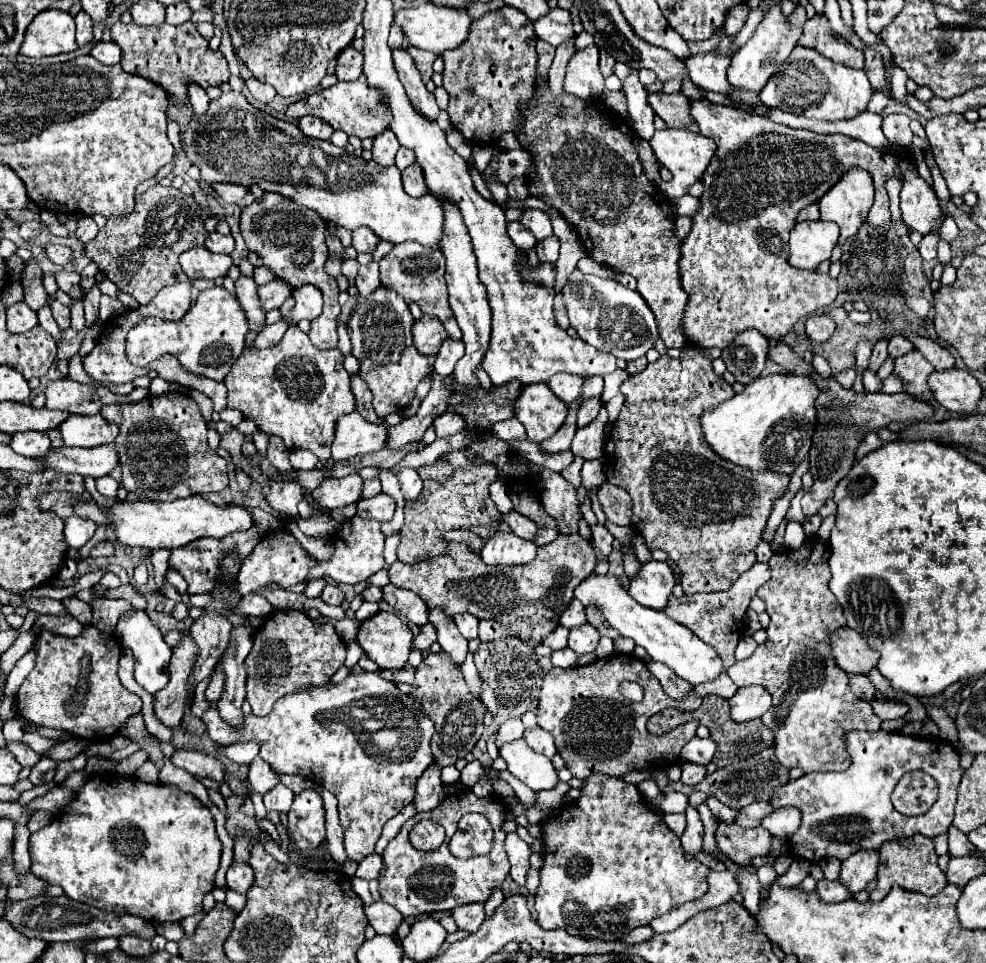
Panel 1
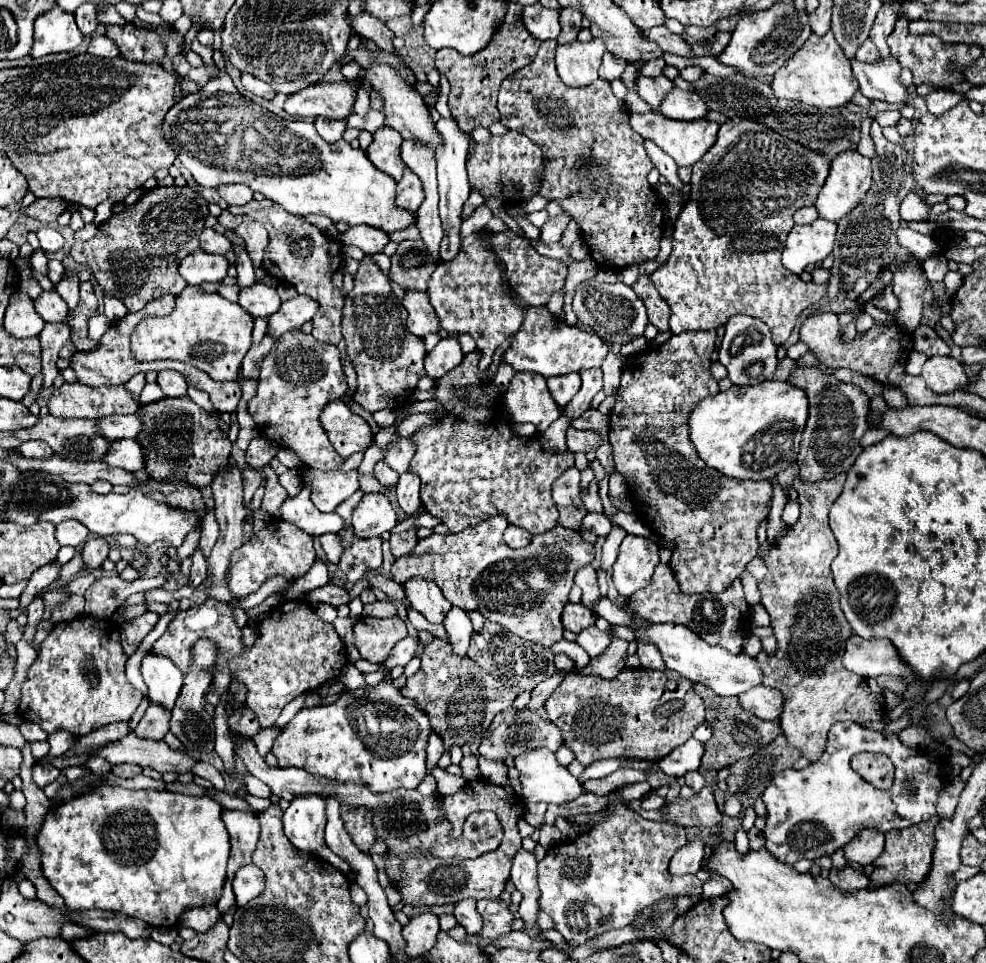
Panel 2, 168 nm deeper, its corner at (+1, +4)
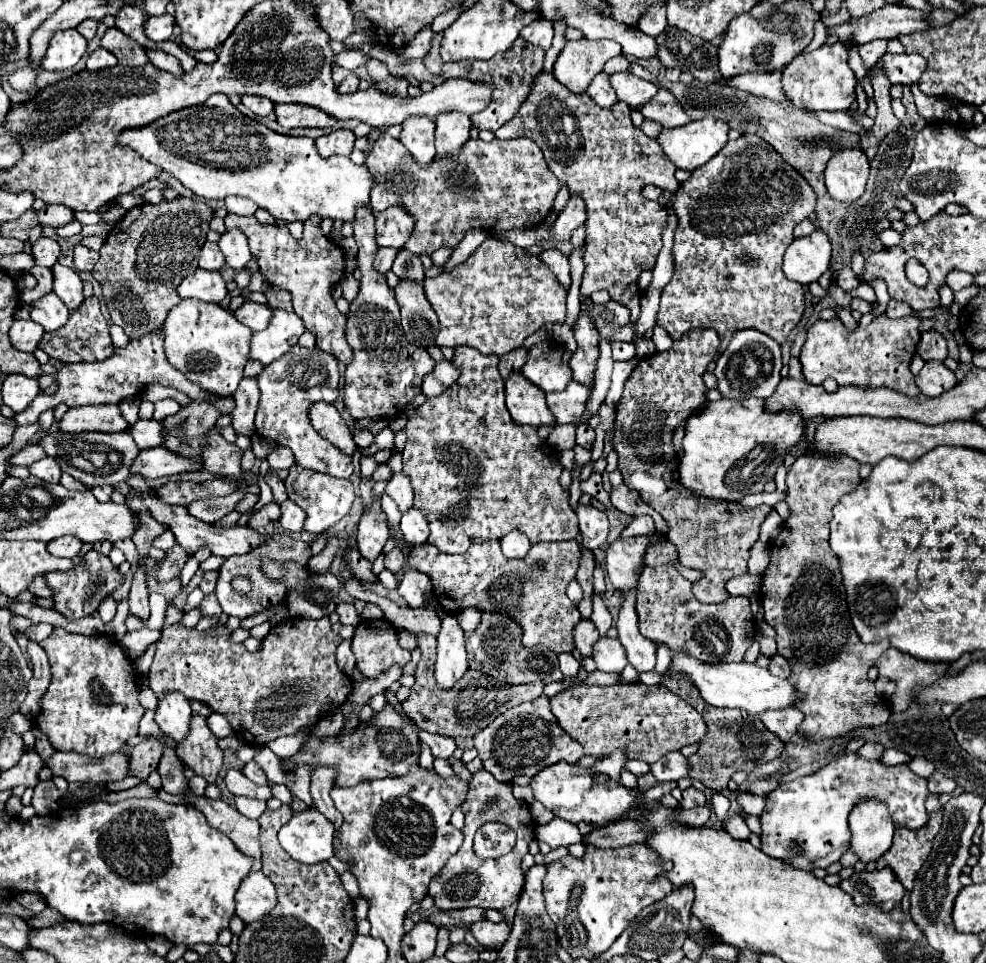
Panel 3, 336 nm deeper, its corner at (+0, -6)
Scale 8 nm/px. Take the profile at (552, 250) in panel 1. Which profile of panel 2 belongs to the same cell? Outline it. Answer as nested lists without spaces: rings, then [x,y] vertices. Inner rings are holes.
[[[560,213],[558,217],[548,219],[546,225],[540,229],[540,231],[542,231],[540,241],[546,243],[546,245],[552,245],[552,243],[560,241],[560,237],[562,237],[562,233],[564,233],[564,229],[566,229],[566,225],[568,225],[570,219],[572,219],[572,217],[570,217],[568,213]]]

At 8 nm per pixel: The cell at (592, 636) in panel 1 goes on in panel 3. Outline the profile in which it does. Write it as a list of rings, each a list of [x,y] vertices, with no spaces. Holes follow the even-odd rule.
[[[601,637],[595,643],[593,661],[597,663],[597,669],[605,673],[621,673],[629,663],[623,645],[617,639],[609,639],[609,637]]]

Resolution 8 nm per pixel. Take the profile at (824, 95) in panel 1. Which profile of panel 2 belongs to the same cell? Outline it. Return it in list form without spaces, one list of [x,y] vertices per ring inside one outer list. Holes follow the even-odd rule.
[[[832,31],[826,33],[826,37],[810,35],[804,45],[790,57],[782,69],[774,75],[772,81],[772,93],[778,99],[792,99],[800,101],[804,105],[812,105],[818,109],[834,109],[834,107],[844,107],[852,95],[858,91],[858,81],[852,75],[850,61],[842,53],[840,45],[836,43]]]

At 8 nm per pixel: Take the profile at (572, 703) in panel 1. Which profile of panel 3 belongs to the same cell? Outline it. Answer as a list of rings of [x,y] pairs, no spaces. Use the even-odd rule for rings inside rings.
[[[575,685],[557,693],[551,705],[559,725],[573,739],[579,739],[587,755],[593,757],[611,755],[615,749],[625,747],[629,749],[629,759],[641,759],[651,765],[671,751],[697,743],[705,735],[703,717],[663,685]]]

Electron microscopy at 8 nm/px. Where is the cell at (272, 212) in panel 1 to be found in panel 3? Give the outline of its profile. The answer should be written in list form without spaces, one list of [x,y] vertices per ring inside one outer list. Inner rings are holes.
[[[227,215],[225,227],[239,227],[249,237],[251,253],[257,255],[261,275],[269,285],[281,287],[293,295],[293,309],[303,319],[305,331],[315,335],[317,347],[325,353],[331,353],[337,361],[349,365],[353,361],[353,349],[345,339],[347,317],[341,315],[331,299],[331,287],[343,277],[343,251],[333,245],[321,231],[321,217],[313,215],[305,221],[303,239],[295,239],[287,225],[259,225],[255,217],[237,217]]]

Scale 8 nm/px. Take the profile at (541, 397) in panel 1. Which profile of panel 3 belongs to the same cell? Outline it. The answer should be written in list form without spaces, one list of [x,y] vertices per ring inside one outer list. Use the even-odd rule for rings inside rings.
[[[519,371],[511,373],[505,379],[505,397],[507,397],[507,409],[515,423],[519,425],[555,425],[555,417],[545,405],[545,395],[539,391],[539,387],[531,385]]]

